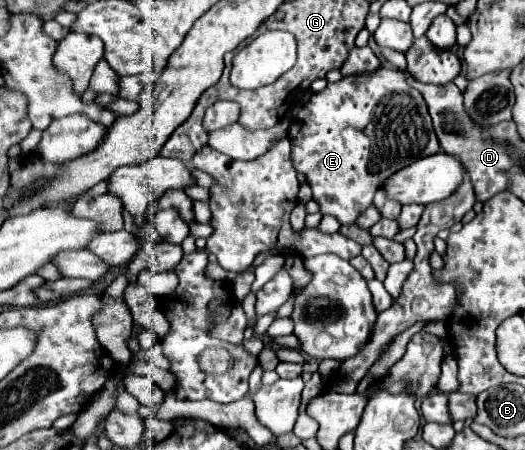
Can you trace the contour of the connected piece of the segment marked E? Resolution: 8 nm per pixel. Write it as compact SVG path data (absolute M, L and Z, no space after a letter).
M387 66L375 72L343 76L339 82L329 82L325 90L315 92L289 126L289 140L293 146L293 166L311 184L313 200L321 204L323 214L333 214L341 224L355 224L357 216L373 204L375 192L389 176L441 150L423 96L407 84L397 68Z

